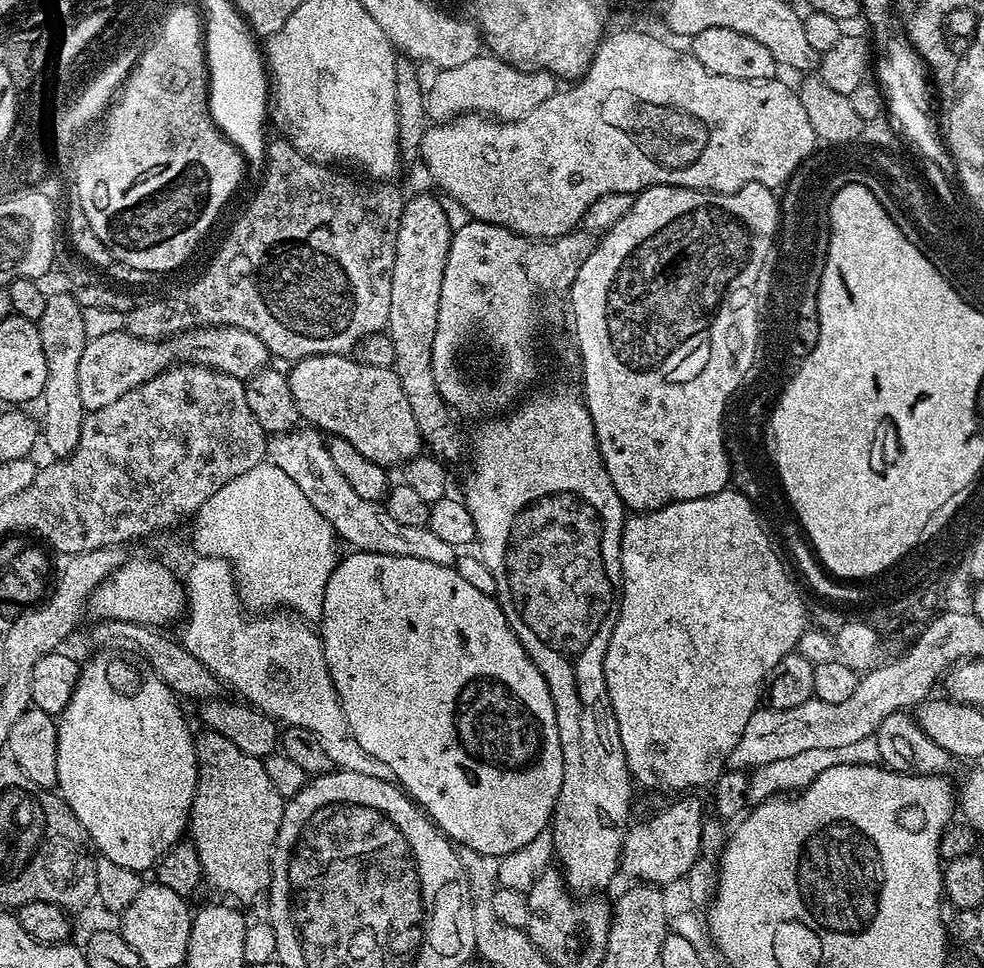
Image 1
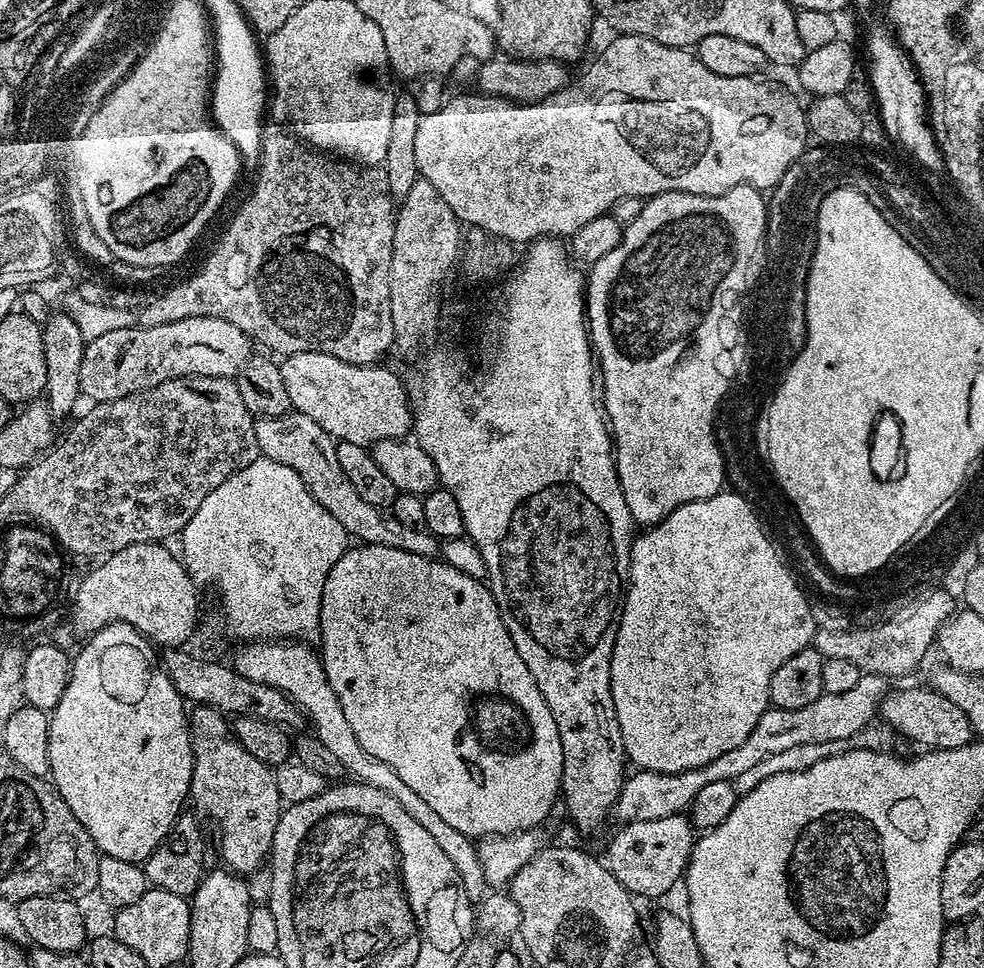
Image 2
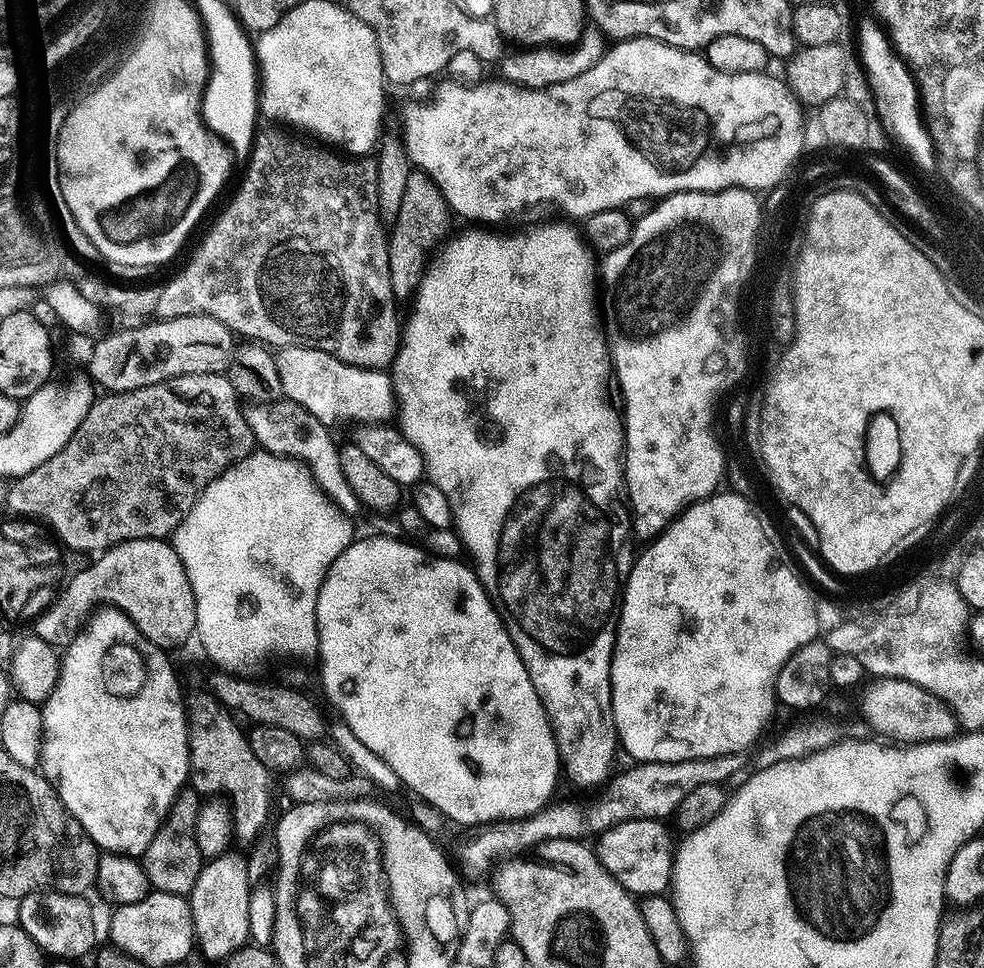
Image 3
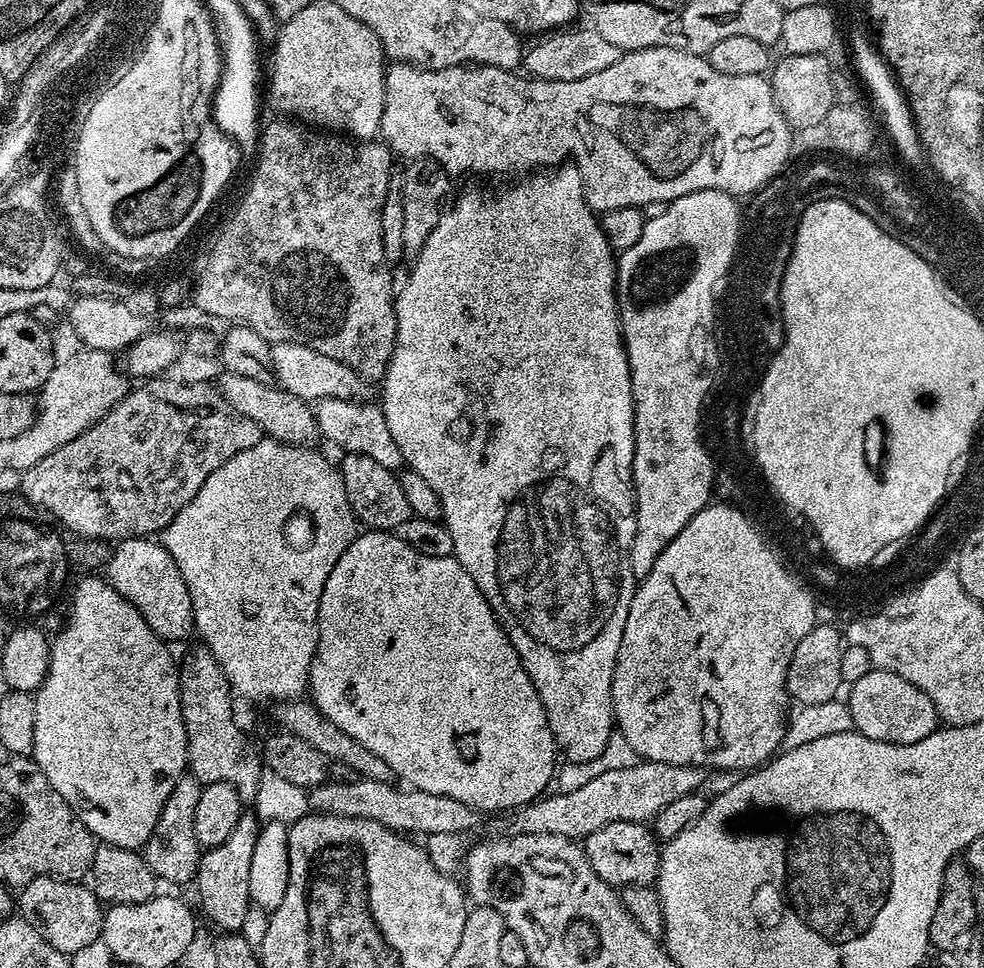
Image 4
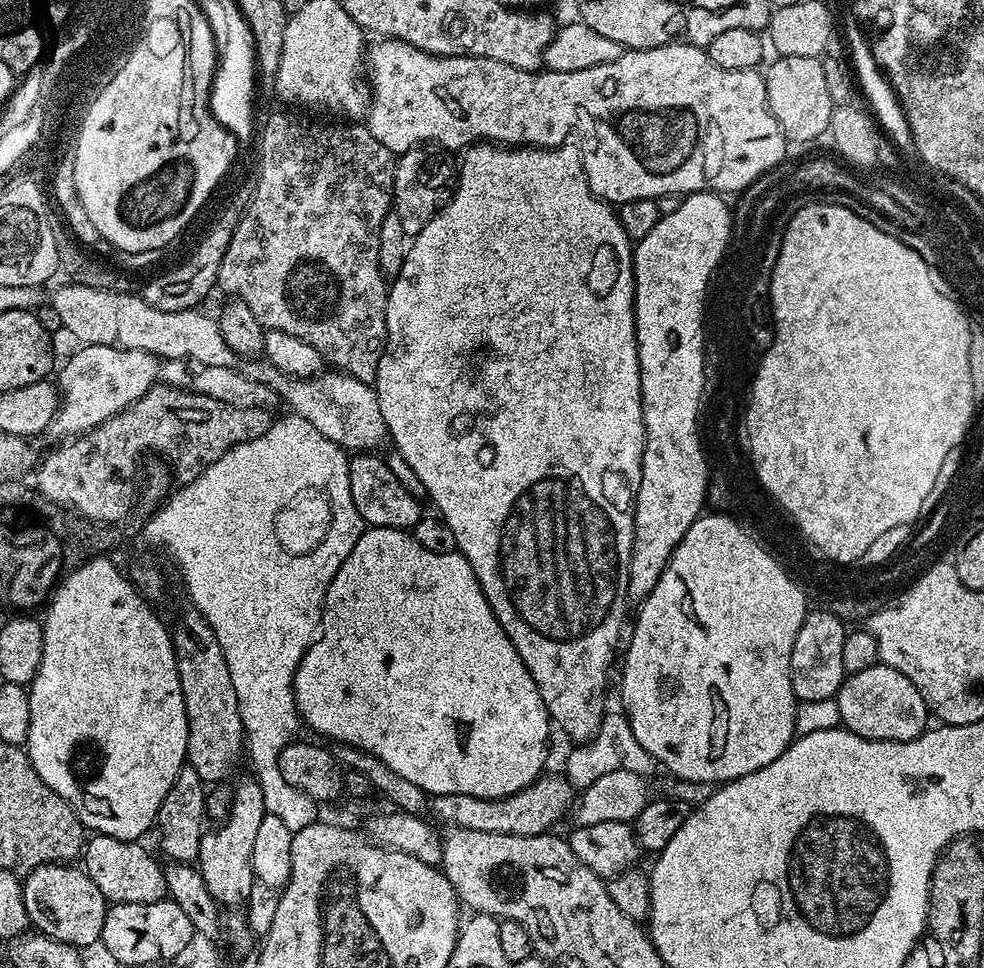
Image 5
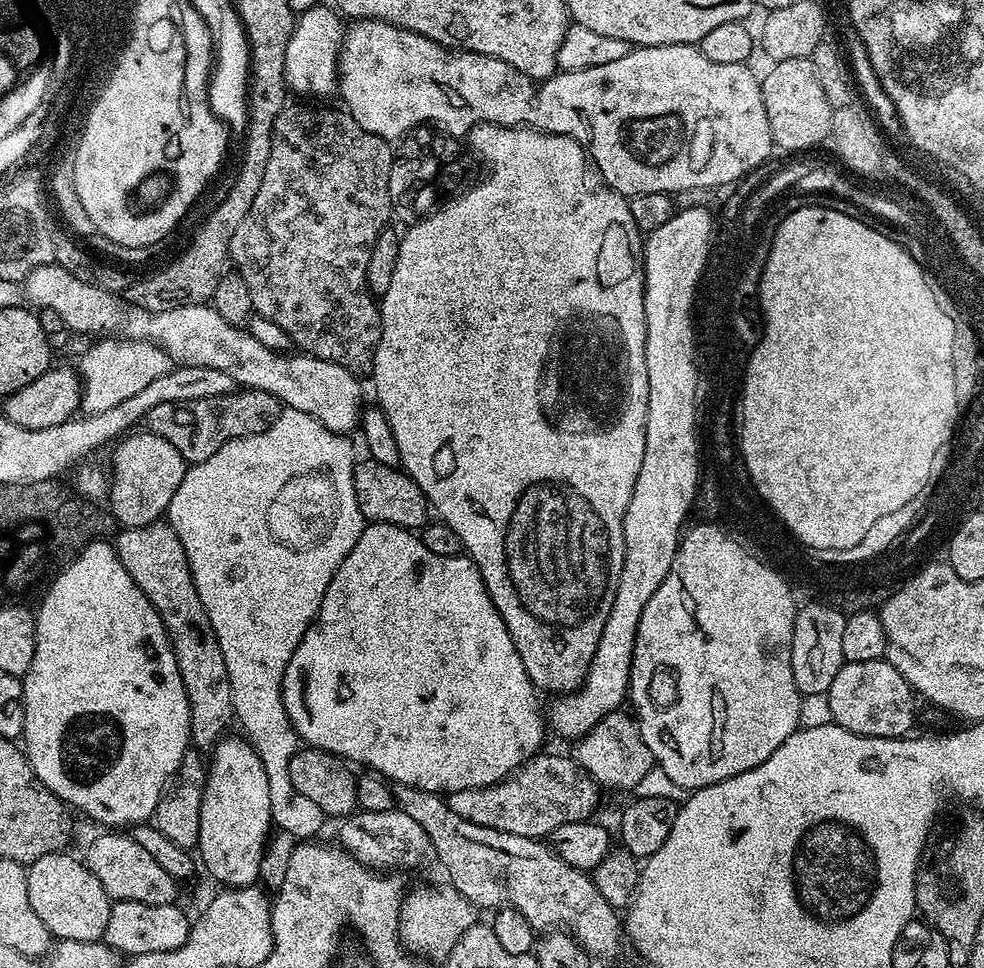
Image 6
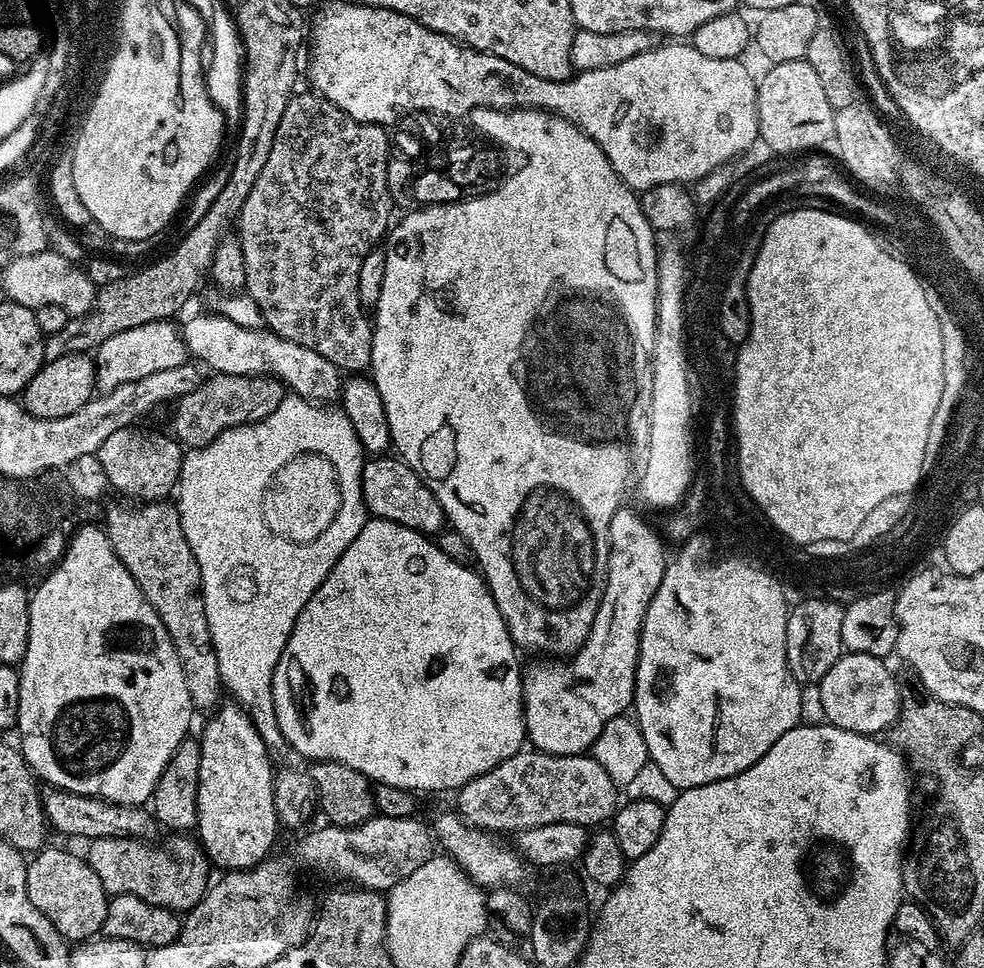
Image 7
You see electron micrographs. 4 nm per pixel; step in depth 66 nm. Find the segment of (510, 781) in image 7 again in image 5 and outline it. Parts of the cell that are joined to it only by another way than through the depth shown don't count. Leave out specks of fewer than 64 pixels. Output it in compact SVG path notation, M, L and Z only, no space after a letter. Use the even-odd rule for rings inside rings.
M542 774L530 786L510 794L506 798L487 800L474 798L474 794L442 794L432 796L431 815L436 815L444 826L455 826L466 830L486 830L490 834L514 834L515 836L542 836L564 815L569 815L574 804L574 787L564 774L548 776Z

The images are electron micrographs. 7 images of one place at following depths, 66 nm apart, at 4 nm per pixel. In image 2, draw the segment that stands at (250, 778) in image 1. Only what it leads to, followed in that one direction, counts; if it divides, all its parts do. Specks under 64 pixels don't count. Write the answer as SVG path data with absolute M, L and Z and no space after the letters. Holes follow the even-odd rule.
M196 706L190 712L190 735L192 738L192 787L190 800L195 811L201 817L209 816L220 827L220 856L224 859L223 867L237 874L249 874L272 851L274 826L282 811L282 801L276 789L276 778L273 769L267 764L258 762L250 750L246 750L236 741L232 733L229 717L217 708Z

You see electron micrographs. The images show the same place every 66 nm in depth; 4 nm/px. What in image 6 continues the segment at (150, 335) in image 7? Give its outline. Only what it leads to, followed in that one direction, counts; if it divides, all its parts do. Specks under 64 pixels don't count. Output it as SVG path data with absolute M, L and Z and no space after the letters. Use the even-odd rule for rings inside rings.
M100 338L78 360L82 385L82 408L88 414L102 414L126 398L134 398L146 390L150 382L172 371L174 361L159 344L150 340L126 340L123 338Z

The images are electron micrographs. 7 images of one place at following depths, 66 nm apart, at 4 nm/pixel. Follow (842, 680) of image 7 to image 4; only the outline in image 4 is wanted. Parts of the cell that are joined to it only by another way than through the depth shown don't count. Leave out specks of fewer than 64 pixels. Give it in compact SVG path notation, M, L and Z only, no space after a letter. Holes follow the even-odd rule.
M873 668L863 678L858 678L847 689L846 703L850 717L853 719L853 729L866 738L881 740L887 744L913 744L922 742L938 727L938 717L934 702L918 690L906 678L881 668Z

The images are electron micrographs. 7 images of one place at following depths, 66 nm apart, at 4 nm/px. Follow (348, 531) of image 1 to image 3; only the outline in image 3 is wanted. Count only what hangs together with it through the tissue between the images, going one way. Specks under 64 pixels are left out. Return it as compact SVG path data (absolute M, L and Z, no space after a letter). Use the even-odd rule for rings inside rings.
M287 398L271 402L248 402L243 405L244 417L250 430L256 436L257 445L265 452L273 452L275 456L290 456L311 468L317 484L335 500L344 512L357 511L358 505L354 490L350 490L350 482L346 482L346 474L342 474L340 448L332 441L329 425L324 424L310 410L298 406Z

